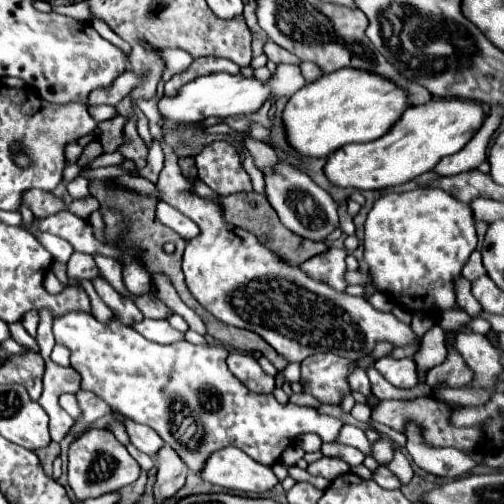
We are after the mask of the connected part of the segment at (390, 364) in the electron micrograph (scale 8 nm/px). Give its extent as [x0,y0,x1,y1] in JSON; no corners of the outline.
[374,358,418,388]

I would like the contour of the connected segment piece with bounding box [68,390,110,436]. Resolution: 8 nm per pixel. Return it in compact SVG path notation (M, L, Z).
M80 390L76 396L78 396L78 404L80 404L82 414L80 414L80 418L76 418L76 422L70 428L68 436L80 436L92 422L96 422L98 418L102 418L104 414L110 412L110 406L92 392Z

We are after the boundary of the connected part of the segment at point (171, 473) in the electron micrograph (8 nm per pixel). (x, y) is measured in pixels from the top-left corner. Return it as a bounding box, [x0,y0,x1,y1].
[152,446,188,500]

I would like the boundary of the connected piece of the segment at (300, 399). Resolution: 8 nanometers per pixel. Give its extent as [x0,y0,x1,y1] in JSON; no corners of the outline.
[289,393,321,409]

